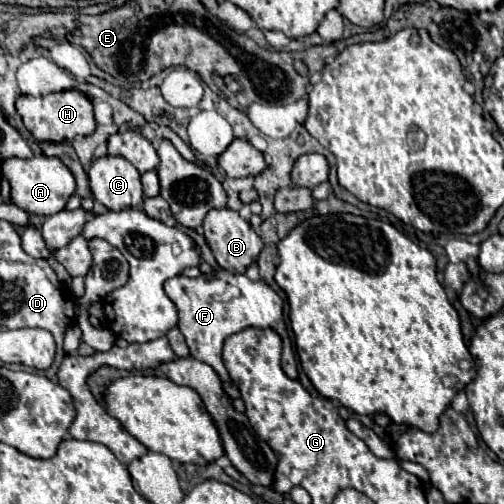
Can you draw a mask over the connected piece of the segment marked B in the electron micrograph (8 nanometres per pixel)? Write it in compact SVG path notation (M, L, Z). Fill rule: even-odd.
M222 208L222 210L210 210L204 218L204 238L216 258L216 262L220 264L220 268L232 272L232 274L244 274L246 268L256 262L260 250L264 248L260 236L252 230L252 226L240 218L238 212L230 210L230 208Z

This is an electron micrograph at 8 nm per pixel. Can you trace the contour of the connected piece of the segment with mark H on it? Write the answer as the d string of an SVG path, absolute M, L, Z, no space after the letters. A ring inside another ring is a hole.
M64 90L56 94L46 94L46 96L20 96L16 100L16 110L28 128L28 132L38 140L38 142L64 142L74 140L76 136L88 136L96 128L94 112L92 112L92 102L88 100L86 94L78 90Z

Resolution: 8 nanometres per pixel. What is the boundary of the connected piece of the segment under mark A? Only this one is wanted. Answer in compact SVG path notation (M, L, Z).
M34 156L30 160L20 160L20 158L8 158L2 160L2 172L10 182L10 200L18 208L30 214L40 214L40 216L52 216L60 210L66 208L68 198L74 194L76 182L72 172L58 160L50 156Z

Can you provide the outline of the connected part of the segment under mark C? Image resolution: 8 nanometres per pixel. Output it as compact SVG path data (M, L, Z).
M110 154L94 158L88 178L94 200L102 202L108 210L140 208L144 202L140 172L126 158Z

